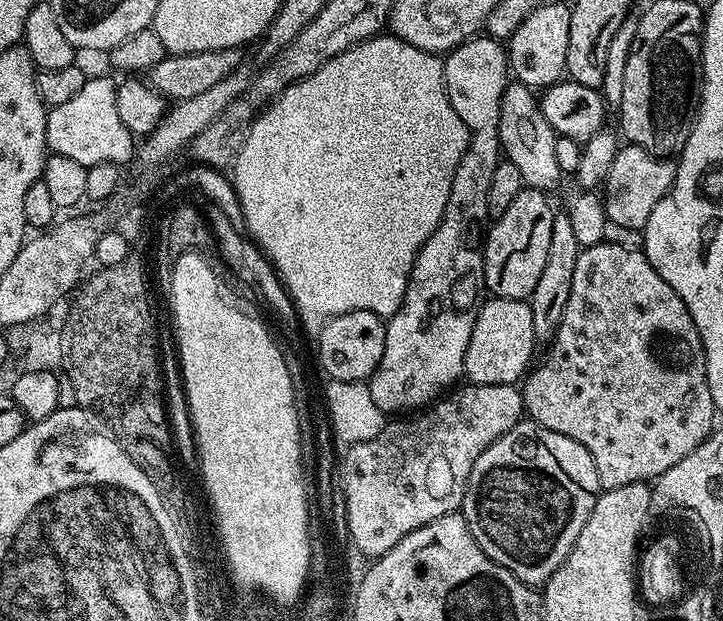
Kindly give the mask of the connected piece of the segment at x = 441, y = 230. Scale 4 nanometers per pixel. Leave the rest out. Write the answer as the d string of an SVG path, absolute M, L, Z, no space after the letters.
M487 34L465 40L447 53L444 60L444 85L450 98L450 106L454 106L458 118L462 118L462 122L467 126L470 139L468 149L462 154L462 162L458 162L458 170L454 170L454 186L450 186L450 202L446 202L442 222L438 222L434 234L426 238L415 262L412 263L412 273L408 279L406 294L402 298L402 306L386 320L386 346L382 350L382 362L367 381L370 398L374 398L374 406L378 406L378 410L385 414L408 414L413 410L423 409L441 399L457 383L455 380L464 376L466 346L470 346L474 322L480 313L481 304L486 299L484 238L486 225L490 220L486 194L490 190L490 181L494 179L494 170L502 159L500 107L502 94L509 83L510 69L505 45Z

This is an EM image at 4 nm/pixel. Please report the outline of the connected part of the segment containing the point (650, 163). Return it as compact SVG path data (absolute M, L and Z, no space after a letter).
M625 143L617 147L614 162L610 162L608 176L602 185L608 223L643 230L654 206L658 206L658 202L662 202L664 195L671 190L675 177L676 165L671 159L650 154L637 144Z

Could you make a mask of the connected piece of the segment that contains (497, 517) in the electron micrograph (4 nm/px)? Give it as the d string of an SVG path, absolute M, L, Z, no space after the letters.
M524 418L521 419L520 423L512 427L509 432L498 437L482 453L478 458L478 462L474 462L474 466L470 470L468 484L464 487L462 515L464 521L470 526L470 534L474 534L478 546L482 546L482 550L490 559L498 562L498 566L502 566L506 570L513 572L524 584L540 586L543 585L545 580L551 578L556 567L570 554L570 550L574 546L574 542L578 538L582 526L586 526L586 518L590 518L590 514L594 510L596 500L600 496L601 491L598 470L594 466L594 458L590 458L586 446L574 442L574 438L566 438L566 434L558 434L554 430L546 430L542 425L534 424L531 420Z

